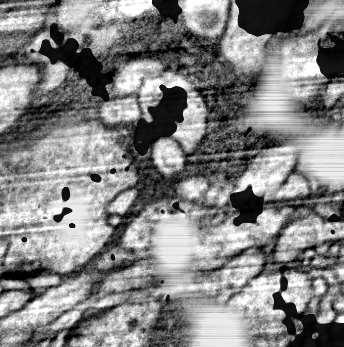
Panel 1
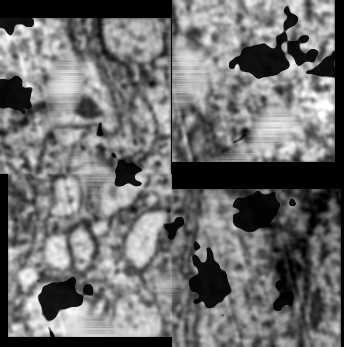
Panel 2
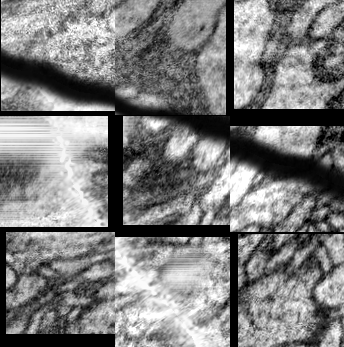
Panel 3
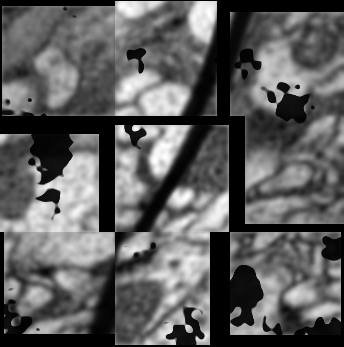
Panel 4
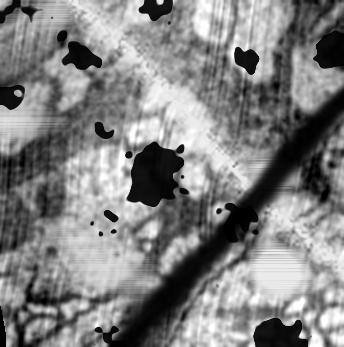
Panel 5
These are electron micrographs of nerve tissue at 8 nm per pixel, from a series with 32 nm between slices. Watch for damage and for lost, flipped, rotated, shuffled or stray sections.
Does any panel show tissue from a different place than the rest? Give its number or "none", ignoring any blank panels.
2

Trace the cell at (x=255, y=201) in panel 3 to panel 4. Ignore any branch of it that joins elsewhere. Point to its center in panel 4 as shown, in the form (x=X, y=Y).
(x=265, y=215)

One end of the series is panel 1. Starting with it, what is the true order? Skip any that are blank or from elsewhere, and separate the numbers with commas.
1, 5, 4, 3

